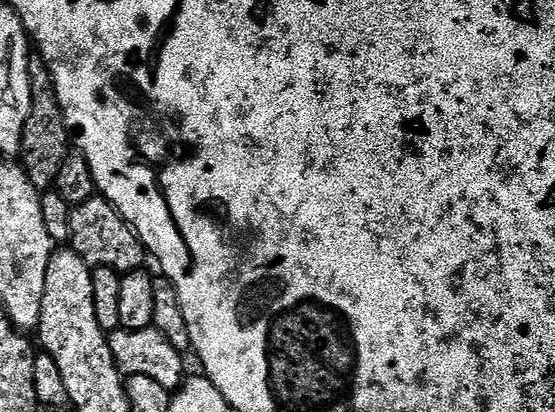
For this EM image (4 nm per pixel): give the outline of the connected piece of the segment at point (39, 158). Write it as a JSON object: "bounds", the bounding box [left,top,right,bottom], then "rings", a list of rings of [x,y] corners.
{"bounds":[17,55,69,191],"rings":[[[32,55],[29,59],[29,79],[31,80],[31,114],[23,128],[23,138],[17,157],[35,188],[47,191],[54,186],[57,171],[61,171],[61,163],[67,158],[69,134],[55,94],[50,68],[38,55]]]}

